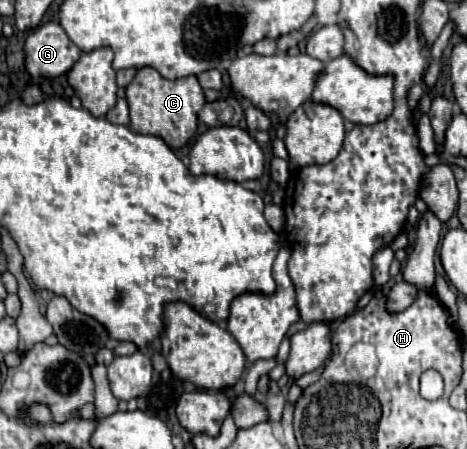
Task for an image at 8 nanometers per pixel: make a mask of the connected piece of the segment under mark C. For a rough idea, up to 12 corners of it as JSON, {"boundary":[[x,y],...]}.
{"boundary":[[142,68],[126,88],[130,128],[174,150],[206,102],[196,76]]}

